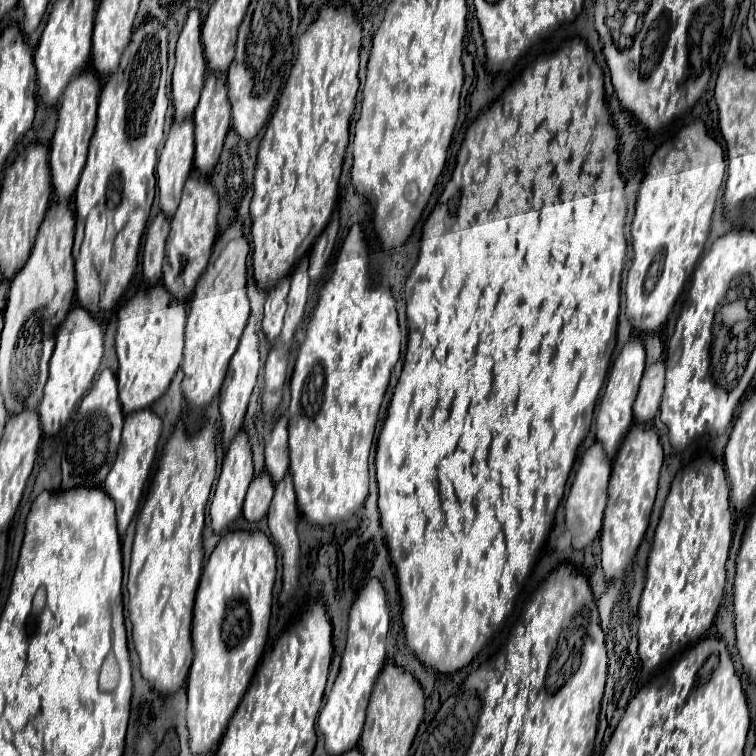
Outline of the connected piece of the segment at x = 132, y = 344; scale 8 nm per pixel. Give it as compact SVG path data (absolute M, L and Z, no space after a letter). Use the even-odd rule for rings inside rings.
M161 283L137 291L117 311L115 351L119 359L117 383L123 413L147 409L167 391L183 359L185 319L187 319L185 305L177 301Z

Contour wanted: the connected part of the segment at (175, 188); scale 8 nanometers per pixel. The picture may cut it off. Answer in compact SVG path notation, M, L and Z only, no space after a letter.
M185 119L175 123L165 139L165 145L159 149L157 163L157 189L163 213L171 219L179 199L183 183L193 167L193 121Z

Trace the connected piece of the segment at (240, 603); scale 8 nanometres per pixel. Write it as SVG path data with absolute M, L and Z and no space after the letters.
M229 531L209 555L193 609L193 665L187 677L187 729L193 755L205 755L221 741L263 655L271 591L275 583L275 549L261 531Z

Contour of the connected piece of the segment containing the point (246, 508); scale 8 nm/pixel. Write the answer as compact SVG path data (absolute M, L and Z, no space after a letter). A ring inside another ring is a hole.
M263 471L261 475L253 477L249 489L247 489L247 497L243 503L243 515L247 521L259 521L261 517L267 515L267 507L271 503L273 497L273 481L269 477L267 471Z

